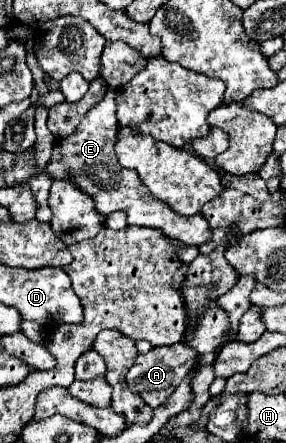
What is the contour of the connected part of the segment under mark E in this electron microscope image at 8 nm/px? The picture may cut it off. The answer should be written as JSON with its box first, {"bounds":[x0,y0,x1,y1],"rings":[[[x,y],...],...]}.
{"bounds":[46,90,210,246],"rings":[[[108,90],[102,104],[96,104],[78,124],[76,132],[64,140],[58,140],[52,148],[52,158],[46,164],[46,174],[52,180],[66,180],[70,178],[84,194],[94,200],[96,212],[108,216],[112,212],[124,210],[128,216],[128,224],[158,228],[166,236],[176,238],[184,244],[198,246],[210,240],[210,226],[206,224],[204,216],[180,216],[168,204],[154,198],[150,190],[140,182],[134,170],[126,170],[118,164],[118,156],[114,152],[114,140],[118,134],[118,118],[116,118],[116,102],[114,90]]]}

